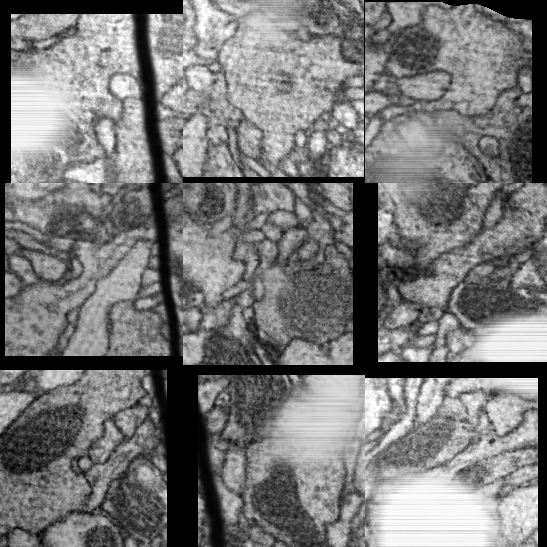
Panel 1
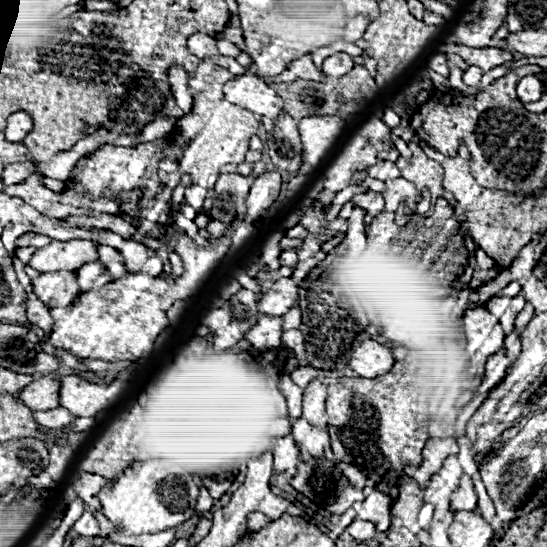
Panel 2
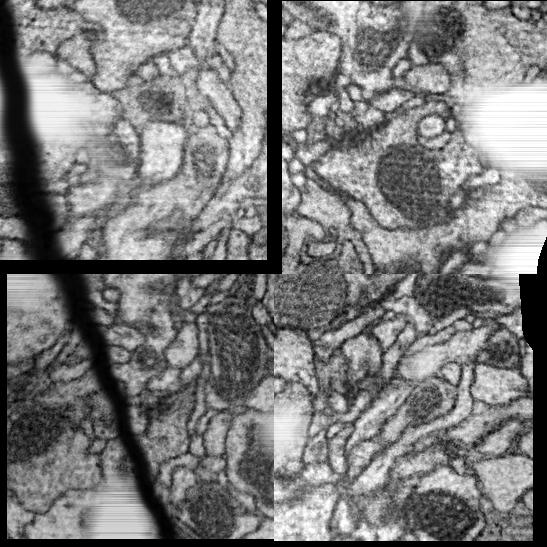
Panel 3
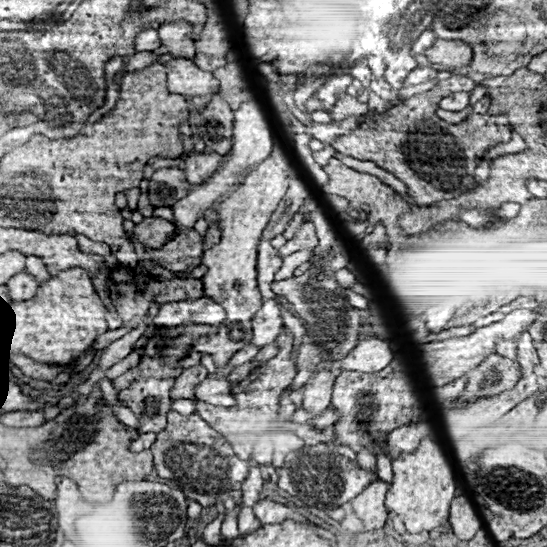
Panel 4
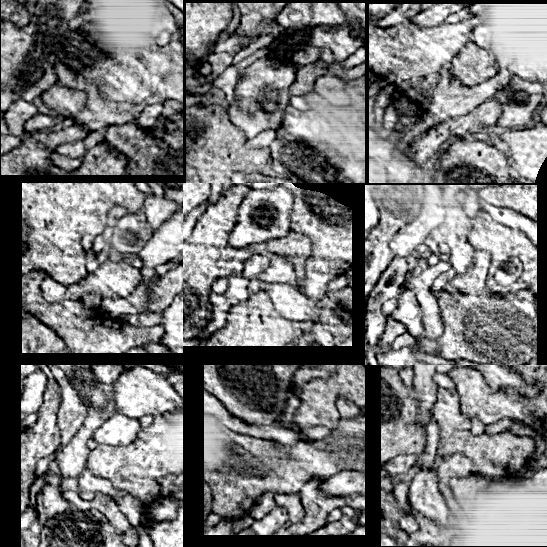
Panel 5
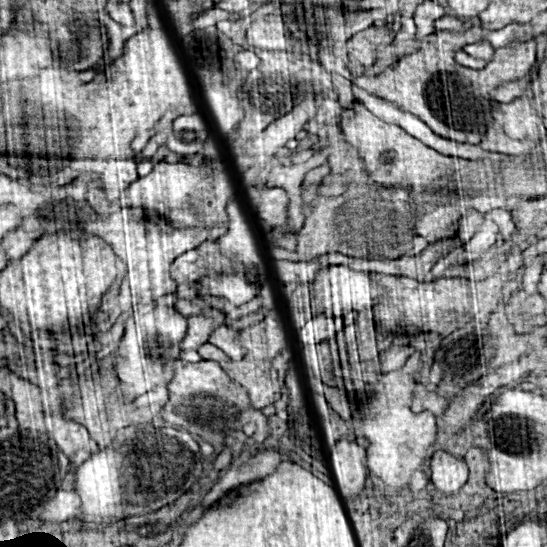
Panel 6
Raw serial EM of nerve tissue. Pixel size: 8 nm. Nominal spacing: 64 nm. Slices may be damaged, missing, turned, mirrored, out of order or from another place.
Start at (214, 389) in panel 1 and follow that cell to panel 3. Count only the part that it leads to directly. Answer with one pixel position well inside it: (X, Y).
(169, 383)

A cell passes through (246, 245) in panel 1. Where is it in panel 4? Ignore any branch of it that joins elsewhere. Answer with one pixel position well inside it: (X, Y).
(335, 326)

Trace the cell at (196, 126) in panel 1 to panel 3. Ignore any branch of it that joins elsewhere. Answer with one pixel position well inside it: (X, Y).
(165, 140)

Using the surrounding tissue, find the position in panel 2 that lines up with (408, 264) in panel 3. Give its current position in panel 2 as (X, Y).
(505, 225)

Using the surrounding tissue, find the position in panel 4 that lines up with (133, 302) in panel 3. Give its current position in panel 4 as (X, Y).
(221, 275)

